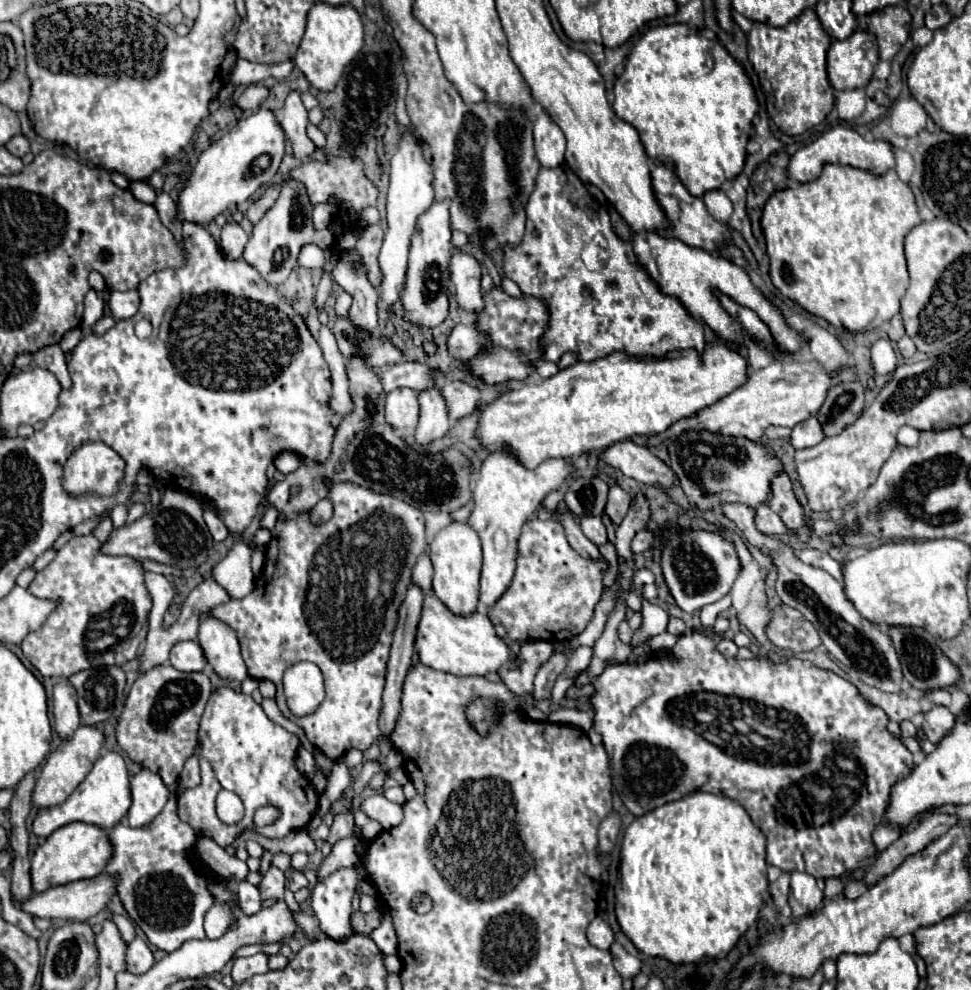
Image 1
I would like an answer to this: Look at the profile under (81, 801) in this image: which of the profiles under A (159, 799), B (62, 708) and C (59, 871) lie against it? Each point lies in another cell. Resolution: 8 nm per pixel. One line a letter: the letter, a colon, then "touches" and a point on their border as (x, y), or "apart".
A: touches (131, 797)
B: apart
C: touches (77, 821)

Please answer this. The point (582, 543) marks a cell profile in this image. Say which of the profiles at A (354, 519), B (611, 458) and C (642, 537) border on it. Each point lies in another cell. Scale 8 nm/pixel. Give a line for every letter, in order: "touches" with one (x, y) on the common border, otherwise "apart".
A: apart
B: apart
C: apart

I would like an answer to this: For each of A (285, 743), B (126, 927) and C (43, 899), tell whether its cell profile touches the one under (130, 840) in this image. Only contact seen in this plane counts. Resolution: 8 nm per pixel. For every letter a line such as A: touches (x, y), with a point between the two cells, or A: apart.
A: touches (184, 820)
B: touches (131, 920)
C: touches (116, 880)

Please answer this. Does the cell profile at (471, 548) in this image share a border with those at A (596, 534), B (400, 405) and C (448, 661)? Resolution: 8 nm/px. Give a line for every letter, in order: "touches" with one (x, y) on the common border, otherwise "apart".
A: apart
B: apart
C: touches (449, 609)

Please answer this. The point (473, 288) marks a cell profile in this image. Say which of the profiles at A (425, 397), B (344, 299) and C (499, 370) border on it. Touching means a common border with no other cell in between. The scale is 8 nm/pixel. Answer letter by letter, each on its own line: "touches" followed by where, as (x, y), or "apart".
A: apart
B: apart
C: touches (483, 304)

